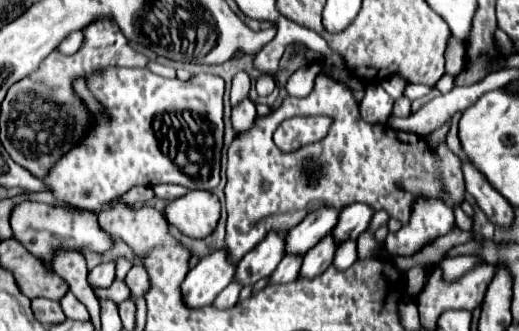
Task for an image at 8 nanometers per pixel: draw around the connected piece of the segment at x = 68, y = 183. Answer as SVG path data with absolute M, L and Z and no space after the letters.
M113 69L113 71L99 71L97 75L91 75L87 79L87 87L93 91L93 95L105 105L107 115L95 115L97 117L97 127L93 127L93 131L89 131L89 135L81 141L81 145L77 145L73 151L69 151L69 155L65 155L63 159L59 159L53 167L53 171L43 179L51 189L53 195L61 201L71 203L77 209L87 209L87 211L99 211L105 203L109 203L111 199L123 195L125 191L129 191L135 185L159 185L159 183L175 183L175 185L183 185L187 189L207 189L213 191L219 185L219 165L221 165L221 149L223 149L223 93L225 93L225 81L217 75L209 75L209 73L199 73L189 81L181 81L181 79L165 79L161 75L151 73L149 69Z

